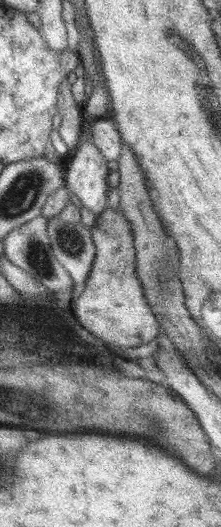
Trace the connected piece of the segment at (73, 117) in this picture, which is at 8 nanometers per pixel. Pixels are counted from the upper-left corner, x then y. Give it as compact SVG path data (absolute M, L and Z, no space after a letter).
M71 74L65 75L60 79L60 85L58 85L57 112L61 116L61 123L57 131L69 150L75 151L80 143L80 134L83 133L84 112L82 107L76 105L70 92L71 79Z

